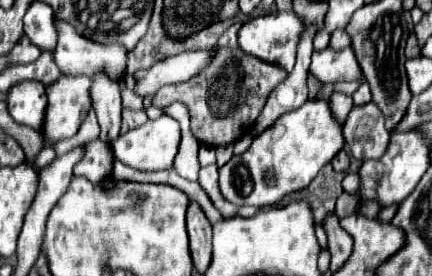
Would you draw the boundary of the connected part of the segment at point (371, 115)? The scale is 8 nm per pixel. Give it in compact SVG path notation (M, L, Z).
M374 103L354 107L344 123L344 139L348 151L360 163L380 159L386 153L390 133L386 133L382 113Z

